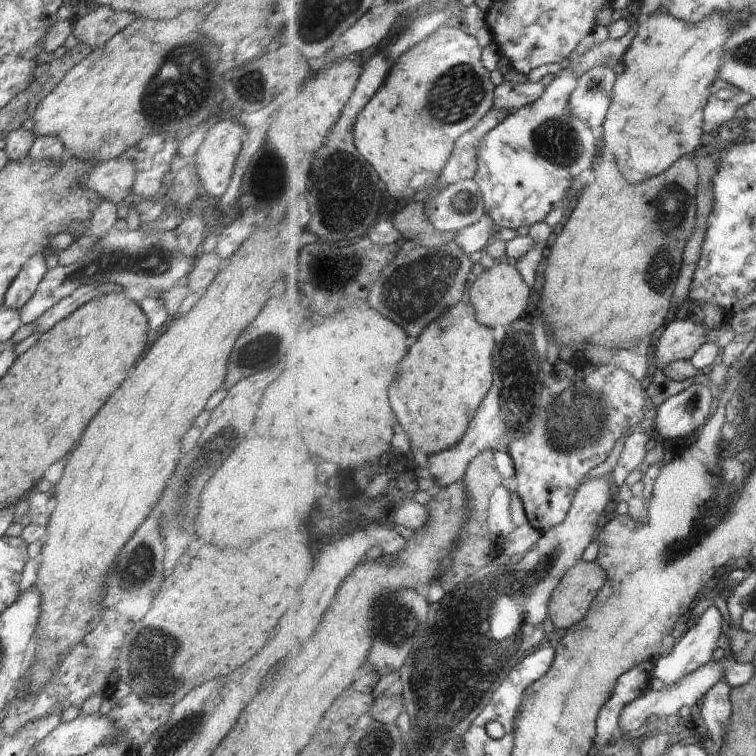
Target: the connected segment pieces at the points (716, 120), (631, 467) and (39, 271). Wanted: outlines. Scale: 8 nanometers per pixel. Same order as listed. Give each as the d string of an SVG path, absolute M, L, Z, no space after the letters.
M736 90L736 96L729 100L720 100L716 95L710 99L709 105L705 110L705 132L714 133L722 124L728 124L736 118L738 110L746 106L755 96L742 90L742 93Z
M636 432L628 438L626 448L621 453L615 470L611 474L615 487L622 487L622 484L626 484L628 476L646 460L650 440L652 436L644 432Z
M34 254L24 263L20 274L12 281L4 295L3 306L20 310L36 292L38 283L42 280L46 268L45 254Z

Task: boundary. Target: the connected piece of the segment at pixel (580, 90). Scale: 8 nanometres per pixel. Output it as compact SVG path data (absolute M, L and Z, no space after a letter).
M606 65L596 66L583 74L576 92L570 98L572 114L591 124L595 131L600 126L604 127L614 102L616 82L616 70Z

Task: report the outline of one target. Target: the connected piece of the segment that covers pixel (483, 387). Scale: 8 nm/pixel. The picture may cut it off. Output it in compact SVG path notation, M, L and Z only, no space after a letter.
M458 302L454 310L434 321L434 326L412 346L406 362L402 362L402 370L398 370L400 382L394 382L398 400L392 396L392 402L416 448L435 455L457 447L464 440L470 422L477 417L494 384L494 346L494 330L478 320L478 310L472 302Z

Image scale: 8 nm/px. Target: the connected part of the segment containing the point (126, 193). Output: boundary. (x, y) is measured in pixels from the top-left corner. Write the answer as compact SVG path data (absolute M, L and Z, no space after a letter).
M126 156L95 163L80 188L90 188L102 199L117 206L132 202L132 186L136 180L134 162Z

